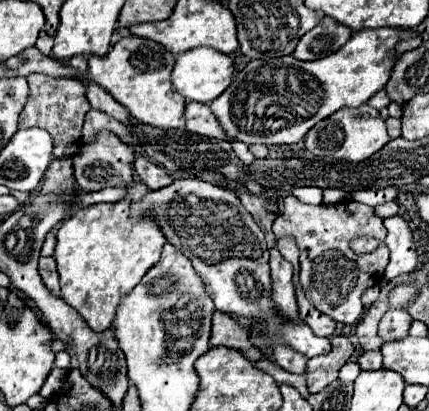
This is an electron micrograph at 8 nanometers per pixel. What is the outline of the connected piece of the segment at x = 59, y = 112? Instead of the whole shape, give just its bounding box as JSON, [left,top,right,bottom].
[19,74,89,158]

